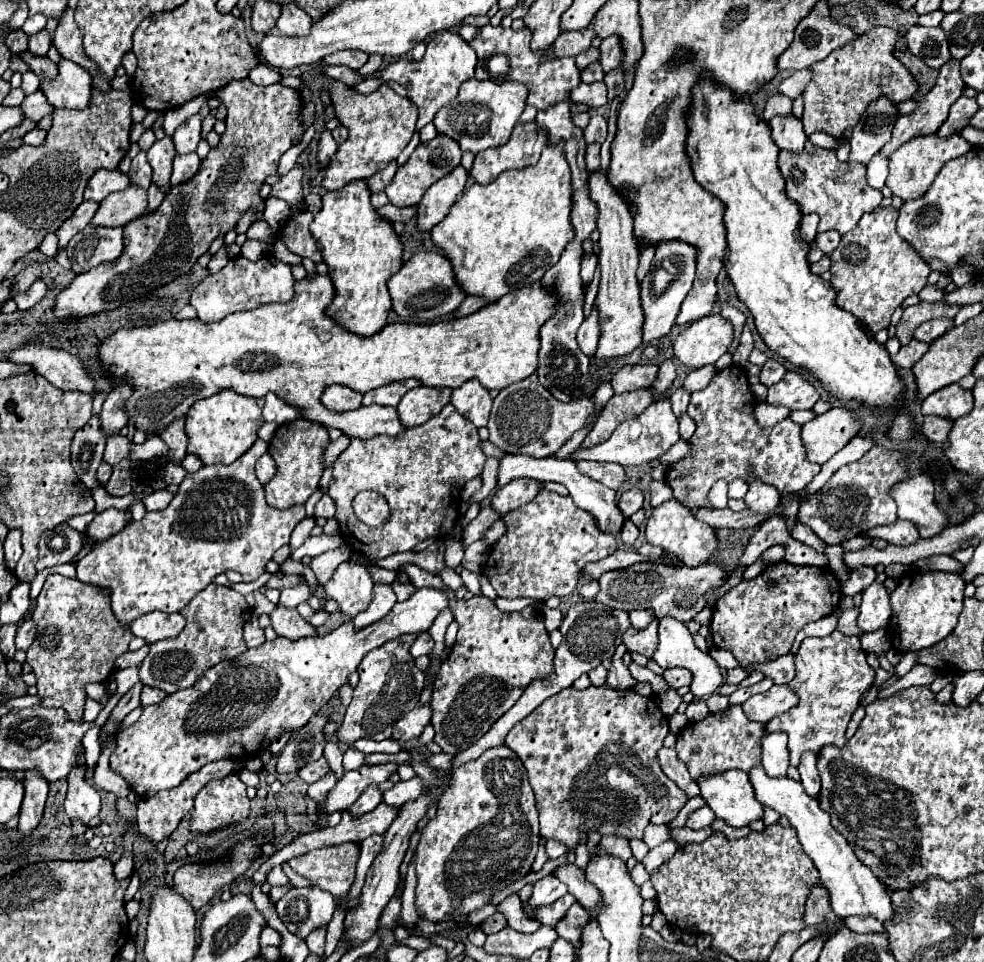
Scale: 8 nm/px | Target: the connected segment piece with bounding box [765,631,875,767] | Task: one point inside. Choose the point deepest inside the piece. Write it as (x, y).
(832, 673)

